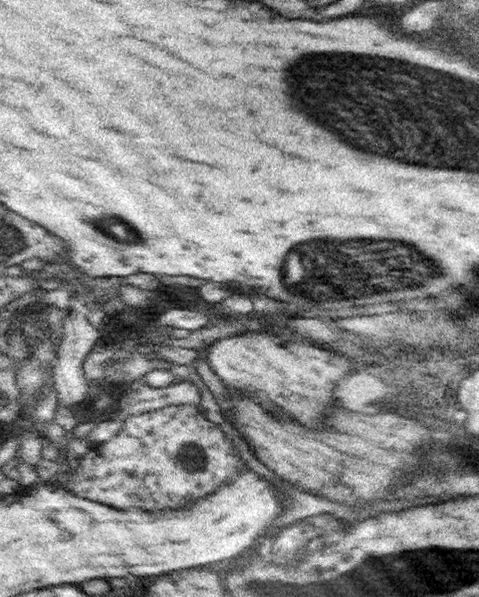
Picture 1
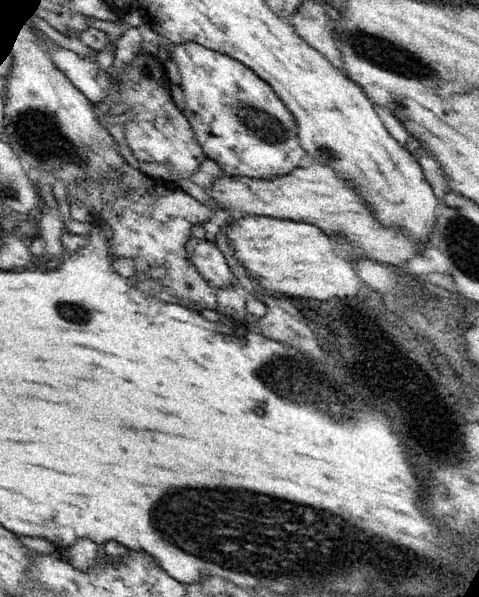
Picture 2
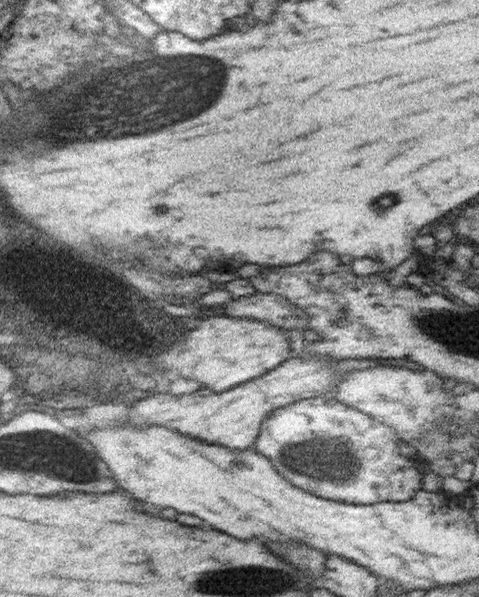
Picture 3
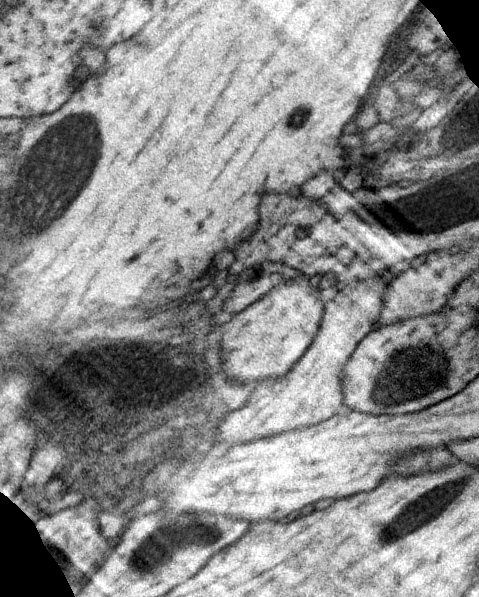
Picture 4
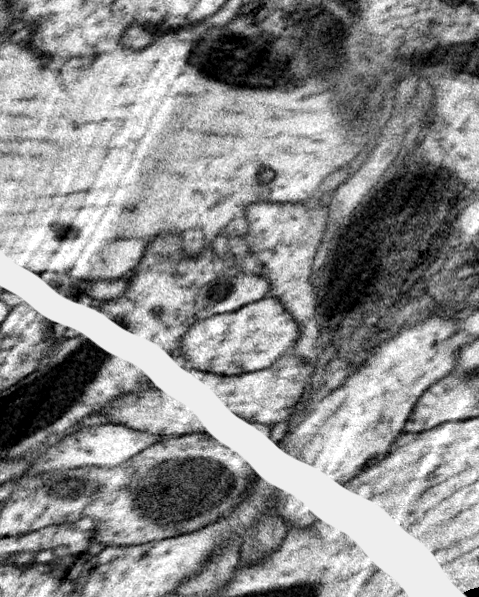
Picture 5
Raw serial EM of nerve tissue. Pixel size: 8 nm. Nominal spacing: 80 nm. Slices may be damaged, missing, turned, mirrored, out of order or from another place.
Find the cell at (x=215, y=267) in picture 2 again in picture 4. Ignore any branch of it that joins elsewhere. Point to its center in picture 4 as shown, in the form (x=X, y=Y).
(x=254, y=282)

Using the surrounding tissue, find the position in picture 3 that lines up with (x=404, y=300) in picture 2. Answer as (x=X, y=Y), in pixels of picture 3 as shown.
(x=95, y=379)

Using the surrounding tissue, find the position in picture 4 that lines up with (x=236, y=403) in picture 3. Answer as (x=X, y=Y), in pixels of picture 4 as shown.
(x=304, y=387)

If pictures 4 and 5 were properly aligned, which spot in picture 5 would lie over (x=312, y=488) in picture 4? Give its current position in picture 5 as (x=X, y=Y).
(x=356, y=456)

